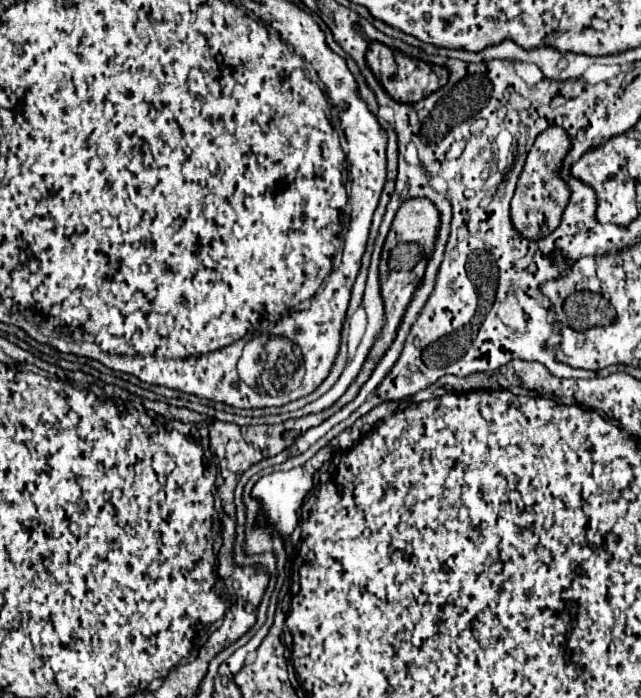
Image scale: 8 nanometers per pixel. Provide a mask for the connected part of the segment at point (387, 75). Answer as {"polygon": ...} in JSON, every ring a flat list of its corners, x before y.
{"polygon":[[371,42,369,44,367,64,373,70,373,74,377,76,377,80,381,82,381,86,387,90,387,94,397,102,407,102,407,104,419,102,425,96,433,94,435,90,443,88,447,84,447,78,449,78,449,70,445,66,437,66,437,64,429,64,423,60,405,56,399,50,385,46,383,42]]}

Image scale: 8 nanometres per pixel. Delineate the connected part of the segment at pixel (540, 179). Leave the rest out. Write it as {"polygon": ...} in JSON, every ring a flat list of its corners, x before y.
{"polygon":[[551,126,537,136,535,144,529,150,529,156,525,160,523,172,517,182,515,196,511,200,513,224,525,238,541,240,543,236,551,234,561,222,561,214,569,202,571,188,559,178,559,170,569,148,571,148,571,138,567,136,567,132,559,126]]}

